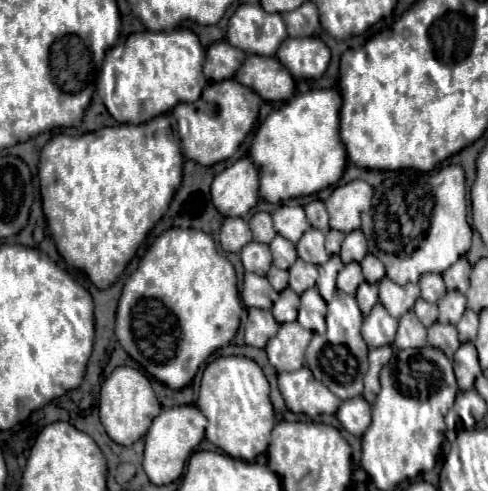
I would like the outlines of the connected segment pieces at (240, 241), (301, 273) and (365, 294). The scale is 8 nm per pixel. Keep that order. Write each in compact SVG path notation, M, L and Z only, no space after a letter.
M226 218L220 230L220 246L224 252L240 252L252 242L252 232L242 218Z
M300 258L294 262L294 266L288 272L290 272L290 288L296 294L302 294L304 290L312 288L318 278L318 268L314 264L306 264Z
M362 282L358 286L356 300L358 300L358 306L360 306L362 314L368 316L370 310L372 310L372 306L378 302L378 286L376 284L368 284L368 282Z

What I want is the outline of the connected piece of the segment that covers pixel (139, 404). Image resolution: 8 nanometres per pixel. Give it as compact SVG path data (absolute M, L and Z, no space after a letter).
M120 366L102 384L100 422L106 430L106 434L116 444L132 446L136 440L140 440L148 432L148 428L150 428L154 416L158 416L158 412L160 412L160 402L154 396L154 390L152 390L148 378L140 370L130 368L130 366Z

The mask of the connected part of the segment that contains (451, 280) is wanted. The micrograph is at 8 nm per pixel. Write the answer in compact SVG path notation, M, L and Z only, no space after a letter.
M462 256L454 266L450 266L444 274L444 283L447 290L460 290L466 292L469 286L470 264Z

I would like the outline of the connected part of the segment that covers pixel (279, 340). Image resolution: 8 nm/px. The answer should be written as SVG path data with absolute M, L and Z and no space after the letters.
M298 322L282 324L278 336L270 340L266 346L266 354L270 364L278 372L290 372L304 366L304 352L308 342L312 340L312 332L302 328Z

